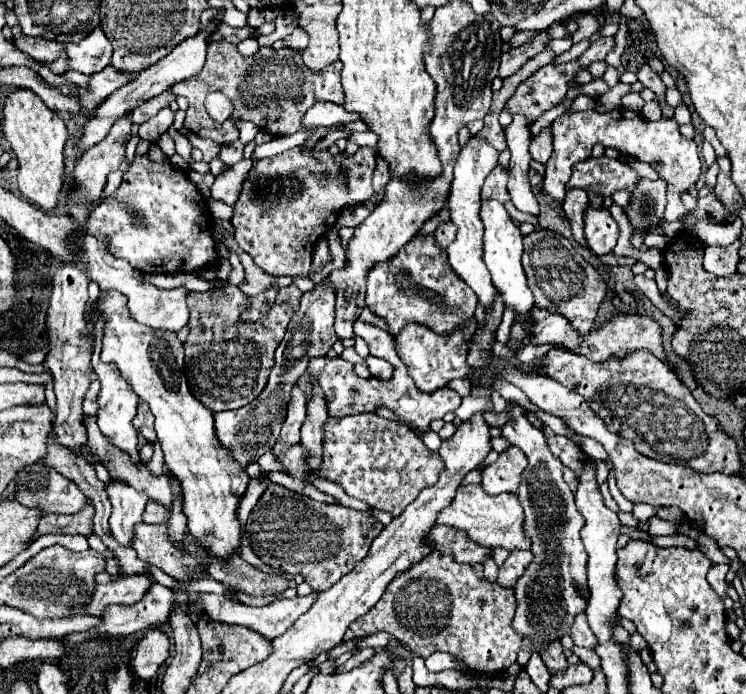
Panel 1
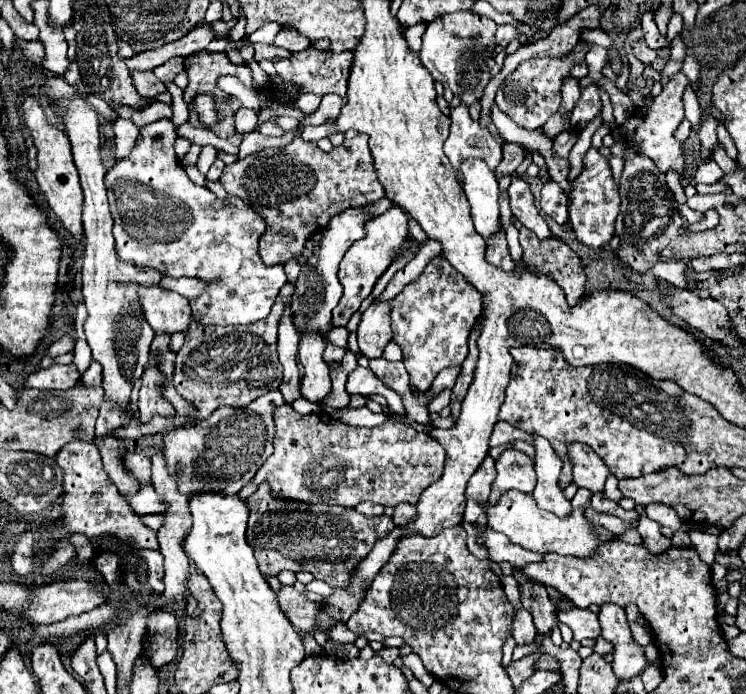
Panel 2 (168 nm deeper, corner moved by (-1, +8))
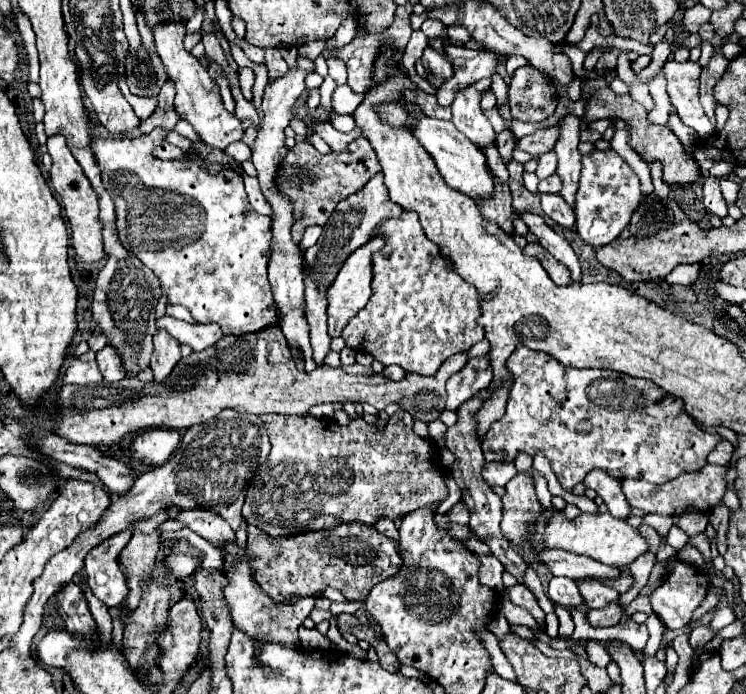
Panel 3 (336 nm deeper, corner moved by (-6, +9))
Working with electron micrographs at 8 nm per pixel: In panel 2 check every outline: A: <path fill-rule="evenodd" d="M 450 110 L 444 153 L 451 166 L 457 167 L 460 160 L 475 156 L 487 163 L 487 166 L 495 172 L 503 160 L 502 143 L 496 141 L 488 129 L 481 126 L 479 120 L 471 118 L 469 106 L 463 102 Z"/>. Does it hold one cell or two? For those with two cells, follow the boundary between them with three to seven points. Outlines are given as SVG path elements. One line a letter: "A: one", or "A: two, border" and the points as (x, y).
A: one

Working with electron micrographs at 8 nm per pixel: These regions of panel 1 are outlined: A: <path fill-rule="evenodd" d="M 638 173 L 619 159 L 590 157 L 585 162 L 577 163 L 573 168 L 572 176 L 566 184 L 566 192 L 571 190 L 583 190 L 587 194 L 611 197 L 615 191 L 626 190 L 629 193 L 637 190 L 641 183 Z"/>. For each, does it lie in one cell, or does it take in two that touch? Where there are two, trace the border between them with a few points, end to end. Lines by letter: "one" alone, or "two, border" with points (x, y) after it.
A: one

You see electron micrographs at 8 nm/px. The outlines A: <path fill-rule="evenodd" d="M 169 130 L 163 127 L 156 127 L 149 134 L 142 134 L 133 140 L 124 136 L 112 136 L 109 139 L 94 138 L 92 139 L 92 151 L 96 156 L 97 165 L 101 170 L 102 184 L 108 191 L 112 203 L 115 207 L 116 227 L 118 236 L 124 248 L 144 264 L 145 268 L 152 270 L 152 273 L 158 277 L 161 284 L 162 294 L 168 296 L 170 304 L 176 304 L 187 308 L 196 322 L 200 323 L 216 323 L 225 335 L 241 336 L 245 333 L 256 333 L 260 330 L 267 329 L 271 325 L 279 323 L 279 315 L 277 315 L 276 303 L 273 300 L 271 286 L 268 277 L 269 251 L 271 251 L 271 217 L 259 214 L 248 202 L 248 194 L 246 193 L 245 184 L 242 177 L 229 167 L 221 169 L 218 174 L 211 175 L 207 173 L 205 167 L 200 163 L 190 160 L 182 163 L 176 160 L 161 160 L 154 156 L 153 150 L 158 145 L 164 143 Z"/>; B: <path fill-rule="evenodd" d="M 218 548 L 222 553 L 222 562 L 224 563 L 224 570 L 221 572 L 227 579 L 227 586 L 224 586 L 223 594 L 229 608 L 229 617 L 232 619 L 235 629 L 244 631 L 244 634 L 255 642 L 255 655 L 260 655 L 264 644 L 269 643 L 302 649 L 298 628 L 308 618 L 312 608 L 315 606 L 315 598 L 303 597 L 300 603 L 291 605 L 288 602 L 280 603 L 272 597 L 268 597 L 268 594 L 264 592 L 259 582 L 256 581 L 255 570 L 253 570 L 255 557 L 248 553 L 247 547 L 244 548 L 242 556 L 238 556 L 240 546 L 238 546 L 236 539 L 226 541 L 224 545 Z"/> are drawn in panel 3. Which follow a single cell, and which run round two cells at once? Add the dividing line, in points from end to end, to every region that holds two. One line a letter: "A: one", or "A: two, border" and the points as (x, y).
A: one
B: one

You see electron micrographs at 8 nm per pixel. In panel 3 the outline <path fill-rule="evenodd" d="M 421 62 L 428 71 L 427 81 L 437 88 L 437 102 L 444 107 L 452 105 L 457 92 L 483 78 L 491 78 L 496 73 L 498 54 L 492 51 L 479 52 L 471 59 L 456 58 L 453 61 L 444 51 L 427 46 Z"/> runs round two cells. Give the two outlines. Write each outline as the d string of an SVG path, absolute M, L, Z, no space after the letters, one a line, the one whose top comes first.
M431 45L427 46L421 56L421 62L428 71L427 81L435 88L439 88L452 78L453 65L449 56L444 51L434 50Z
M492 51L479 52L471 59L456 58L452 61L453 75L437 88L437 102L444 107L452 105L457 92L483 78L491 78L496 73L498 54Z

